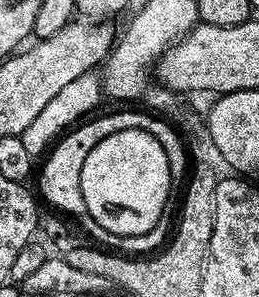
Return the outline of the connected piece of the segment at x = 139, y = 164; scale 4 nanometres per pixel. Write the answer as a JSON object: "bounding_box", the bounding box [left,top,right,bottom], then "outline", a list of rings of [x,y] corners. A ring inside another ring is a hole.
{"bounding_box":[85,131,169,231],"outline":[[[125,131],[125,135],[105,139],[85,163],[85,199],[89,199],[97,221],[113,231],[145,231],[157,219],[157,211],[167,210],[169,191],[167,155],[161,155],[161,147],[141,131]]]}

